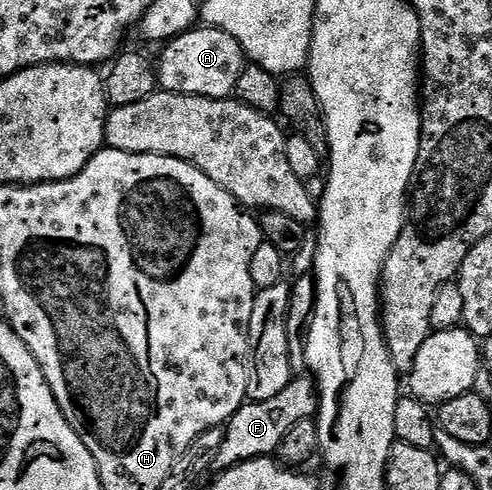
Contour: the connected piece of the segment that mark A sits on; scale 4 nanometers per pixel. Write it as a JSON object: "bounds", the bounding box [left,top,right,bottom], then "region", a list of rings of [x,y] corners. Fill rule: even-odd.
{"bounds":[155,25,247,99],"region":[[[204,25],[194,26],[191,31],[184,31],[182,35],[177,35],[170,39],[168,43],[160,48],[161,60],[156,60],[155,70],[157,81],[162,91],[170,91],[176,95],[198,95],[208,99],[227,99],[237,90],[239,73],[247,66],[245,50],[231,37],[231,33],[223,33],[214,27]]]}

